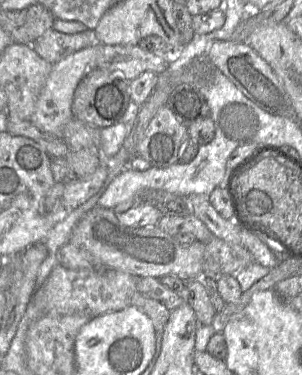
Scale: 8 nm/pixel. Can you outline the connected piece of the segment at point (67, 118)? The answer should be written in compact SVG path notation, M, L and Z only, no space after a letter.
M96 43L53 64L31 117L33 125L45 133L63 139L65 126L74 118L72 103L76 87L89 72L100 68L104 63L103 45L102 43Z

